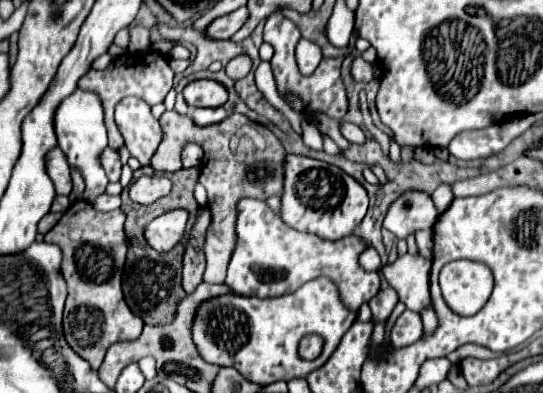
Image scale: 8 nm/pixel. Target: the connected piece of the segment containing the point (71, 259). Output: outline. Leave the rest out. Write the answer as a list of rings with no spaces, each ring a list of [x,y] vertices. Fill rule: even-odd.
[[[74,201],[62,215],[62,219],[44,235],[46,243],[54,243],[62,249],[62,277],[68,287],[68,297],[66,297],[66,307],[64,307],[64,337],[68,345],[84,359],[90,363],[94,371],[98,371],[100,363],[104,361],[104,355],[112,343],[118,341],[134,341],[142,333],[142,319],[130,311],[130,307],[124,301],[122,287],[120,287],[120,277],[124,269],[124,259],[126,259],[126,235],[124,235],[124,219],[126,215],[122,209],[116,211],[96,211],[92,203],[86,201]]]

